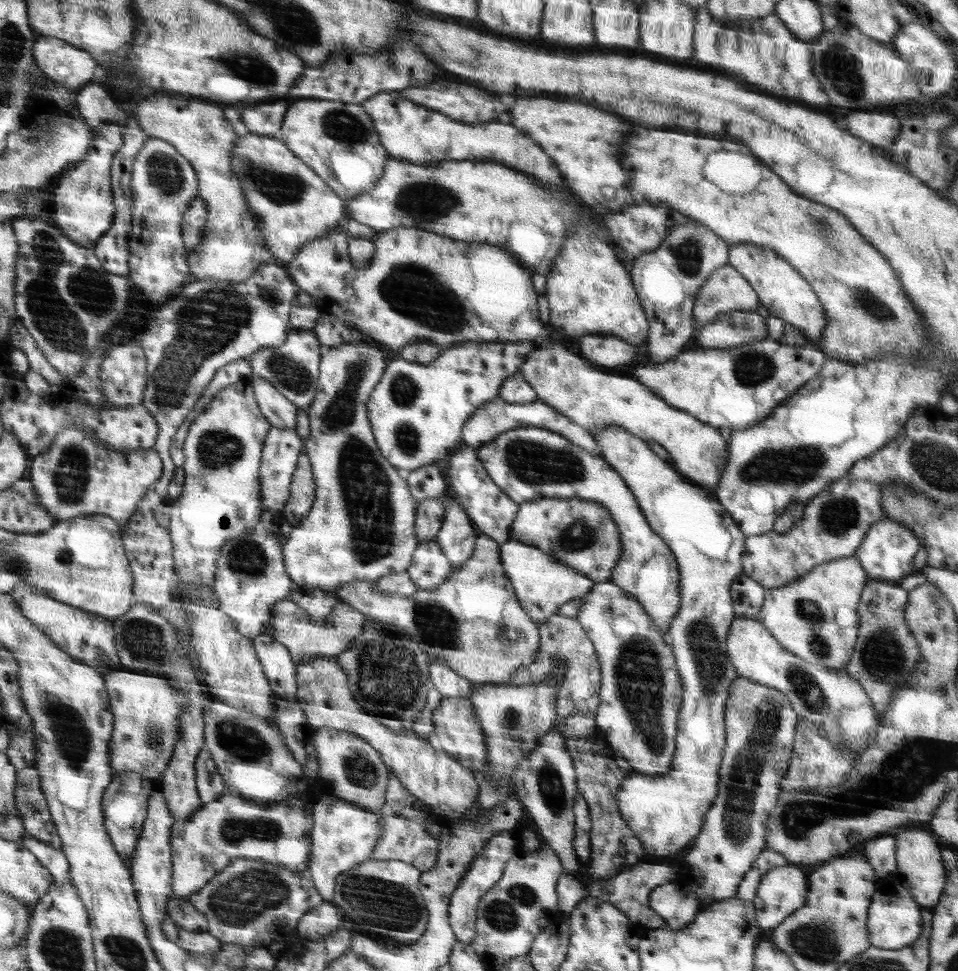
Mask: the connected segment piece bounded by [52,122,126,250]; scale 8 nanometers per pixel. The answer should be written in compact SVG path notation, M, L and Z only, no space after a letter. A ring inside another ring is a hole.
M106 122L100 126L100 133L96 137L96 144L88 151L88 157L77 165L75 169L68 170L60 178L56 188L53 203L56 225L64 234L82 246L93 249L104 235L114 225L116 220L116 197L114 194L114 177L112 168L116 154L124 148L124 128L121 124Z

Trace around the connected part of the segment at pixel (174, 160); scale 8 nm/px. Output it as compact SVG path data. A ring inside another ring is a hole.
M151 137L134 164L134 220L130 235L130 278L145 296L167 303L182 292L190 278L188 247L182 238L185 214L201 196L201 182L196 167L178 148L163 138Z

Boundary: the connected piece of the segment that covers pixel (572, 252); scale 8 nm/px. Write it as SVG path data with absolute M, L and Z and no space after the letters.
M574 228L545 278L549 325L553 329L560 328L568 336L612 334L641 350L640 344L644 344L648 336L648 318L632 286L630 272L618 262L610 245L602 244L598 236L587 230Z

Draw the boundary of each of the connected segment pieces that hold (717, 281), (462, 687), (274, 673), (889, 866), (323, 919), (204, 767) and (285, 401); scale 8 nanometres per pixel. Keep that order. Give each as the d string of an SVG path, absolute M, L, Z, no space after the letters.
M732 265L723 266L722 269L716 270L695 297L694 326L704 328L707 324L716 320L716 314L735 310L756 310L759 307L759 300L756 291L740 272Z
M432 661L431 681L434 689L440 691L444 697L469 697L474 692L474 685L450 669L444 661Z
M260 634L252 642L259 661L271 679L272 690L279 699L296 702L297 668L289 650L270 634Z
M882 836L876 840L868 840L868 846L860 846L864 857L868 858L880 882L896 876L896 840L892 836Z
M326 901L320 907L309 911L300 920L295 932L299 938L317 940L342 928L342 925L342 916L338 908L334 907L330 901Z
M207 749L201 753L199 758L197 782L199 783L201 798L205 804L216 802L228 790L216 758Z
M256 377L256 398L260 398L260 406L264 406L264 414L268 414L271 427L282 430L294 430L298 425L299 409L271 382Z

